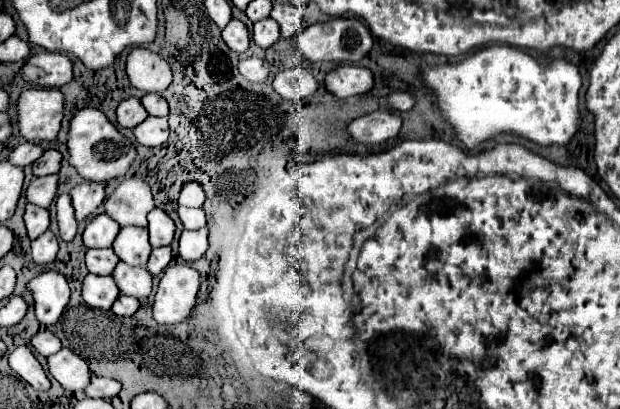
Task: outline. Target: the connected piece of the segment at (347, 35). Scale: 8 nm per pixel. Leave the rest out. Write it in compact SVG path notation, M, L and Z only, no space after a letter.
M330 18L328 22L322 24L312 24L308 28L304 28L298 36L298 46L300 52L310 60L310 62L348 62L348 64L356 64L360 62L370 50L372 50L372 34L370 30L364 26L364 22L360 18Z

